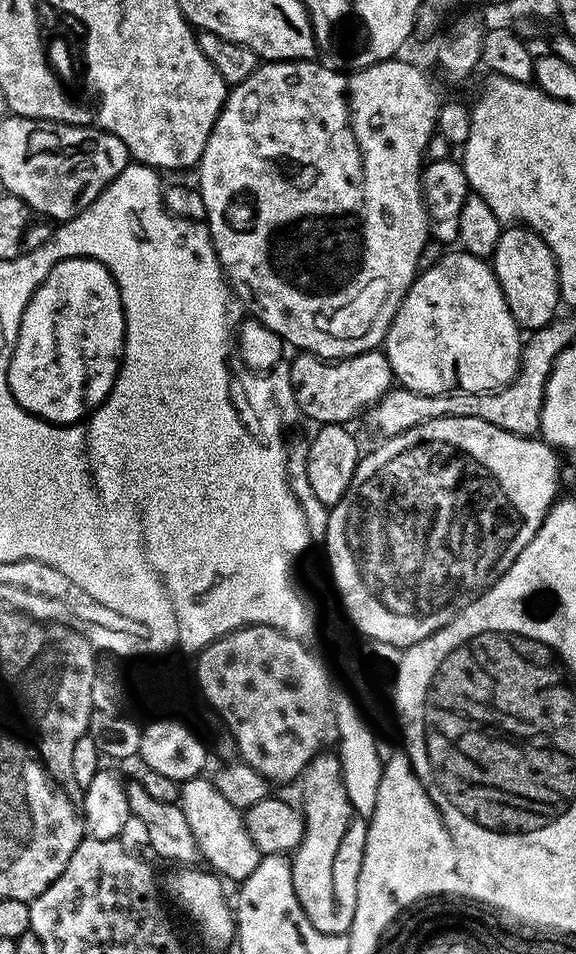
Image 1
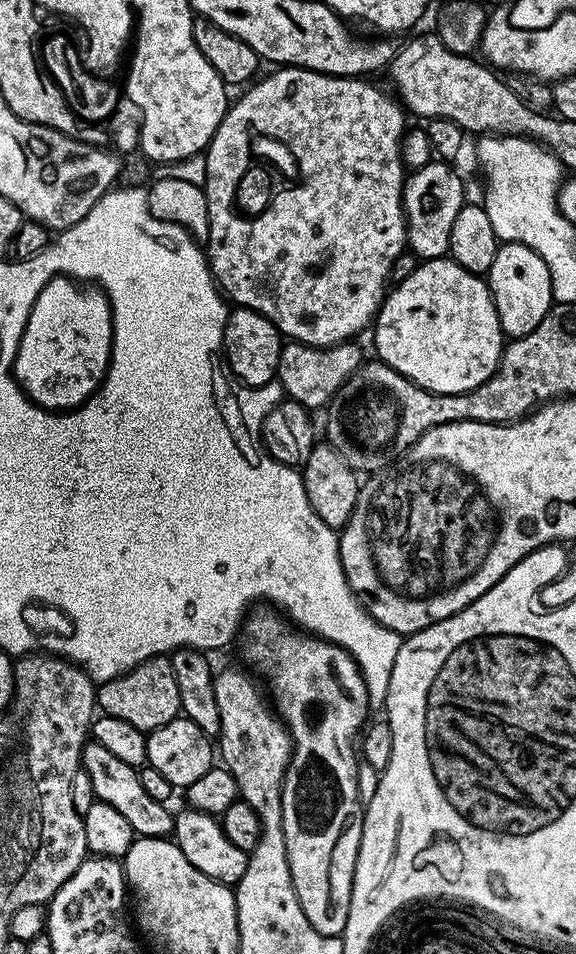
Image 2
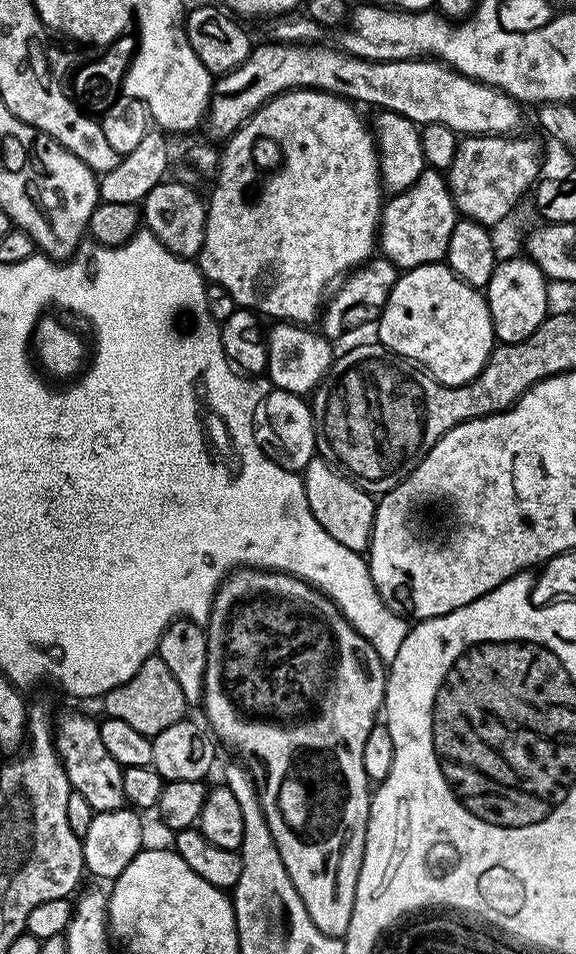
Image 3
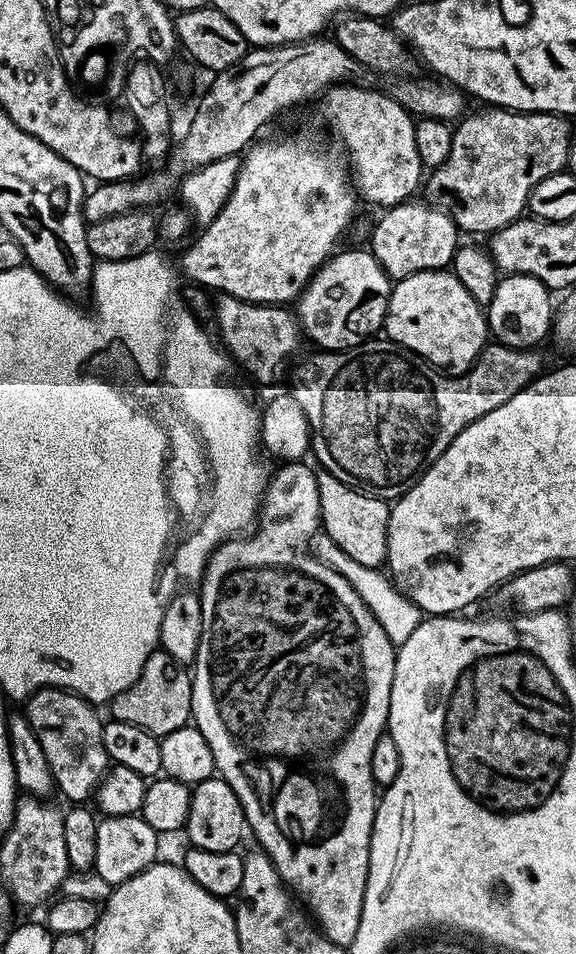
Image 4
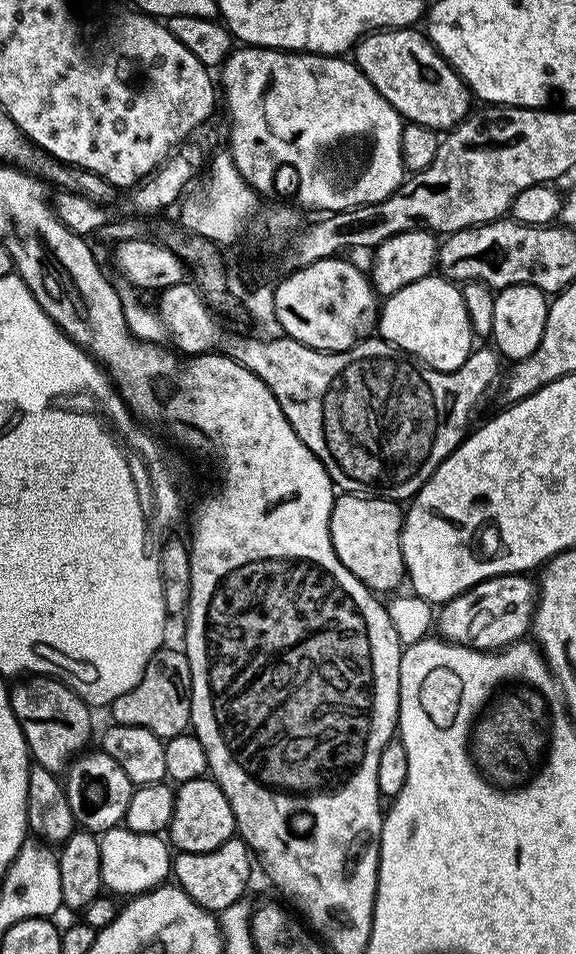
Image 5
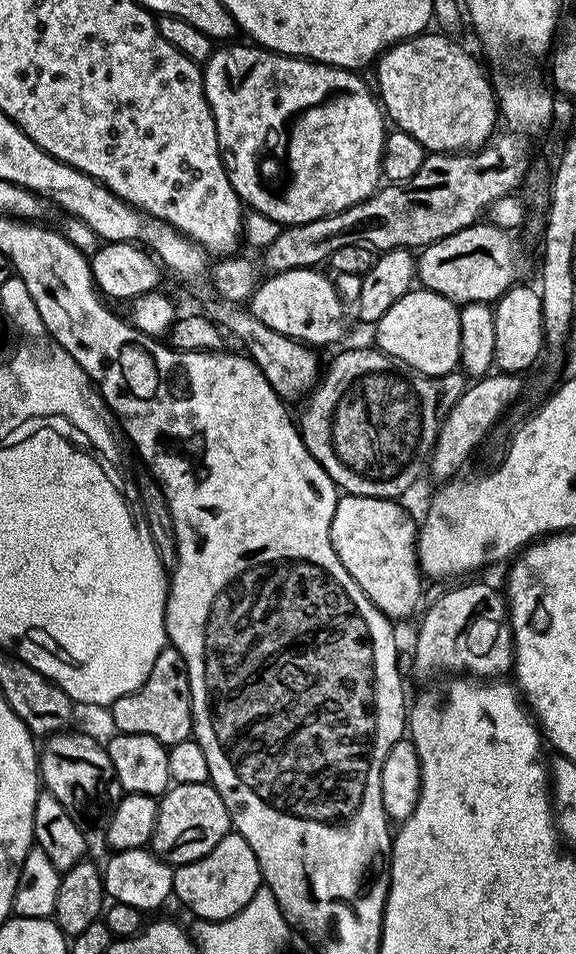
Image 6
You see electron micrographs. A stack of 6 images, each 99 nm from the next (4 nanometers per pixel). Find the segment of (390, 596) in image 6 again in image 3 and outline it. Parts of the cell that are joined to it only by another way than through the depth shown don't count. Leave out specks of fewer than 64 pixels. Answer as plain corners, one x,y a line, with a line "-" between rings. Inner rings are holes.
319,458
312,460
304,467
302,479
308,505
314,518
318,518
322,530
326,530
330,538
342,542
346,550
354,550
361,554
367,553
377,505
373,493
358,487
344,473
337,472
328,461

